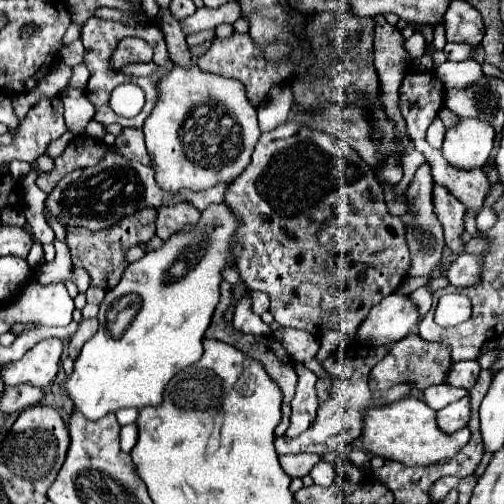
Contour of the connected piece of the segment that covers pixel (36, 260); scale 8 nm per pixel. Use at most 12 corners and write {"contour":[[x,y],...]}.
{"contour":[[34,243],[27,262],[37,269],[45,264],[42,244]]}

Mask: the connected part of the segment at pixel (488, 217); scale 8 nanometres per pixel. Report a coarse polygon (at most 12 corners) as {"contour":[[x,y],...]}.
{"contour":[[492,206],[476,218],[477,229],[487,231],[497,222]]}

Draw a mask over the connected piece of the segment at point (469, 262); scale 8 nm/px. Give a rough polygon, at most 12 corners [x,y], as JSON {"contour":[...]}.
{"contour":[[457,256],[445,270],[457,288],[479,284],[481,256]]}

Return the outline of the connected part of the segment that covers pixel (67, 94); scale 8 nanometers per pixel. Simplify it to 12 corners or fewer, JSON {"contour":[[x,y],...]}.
{"contour":[[67,86],[61,92],[69,132],[85,134],[95,108],[85,92]]}

